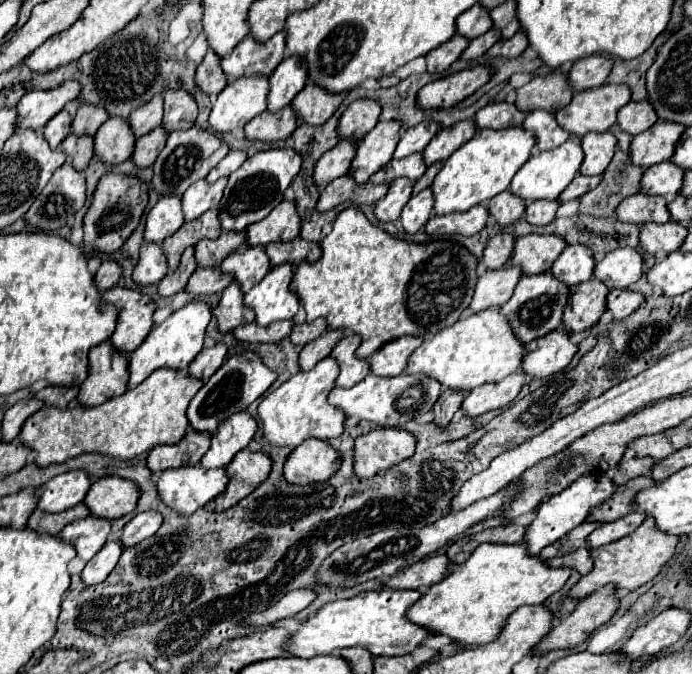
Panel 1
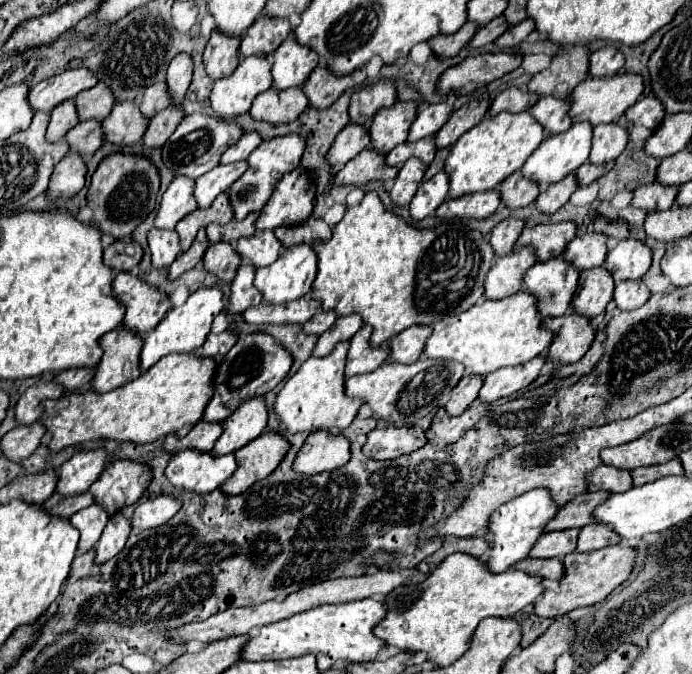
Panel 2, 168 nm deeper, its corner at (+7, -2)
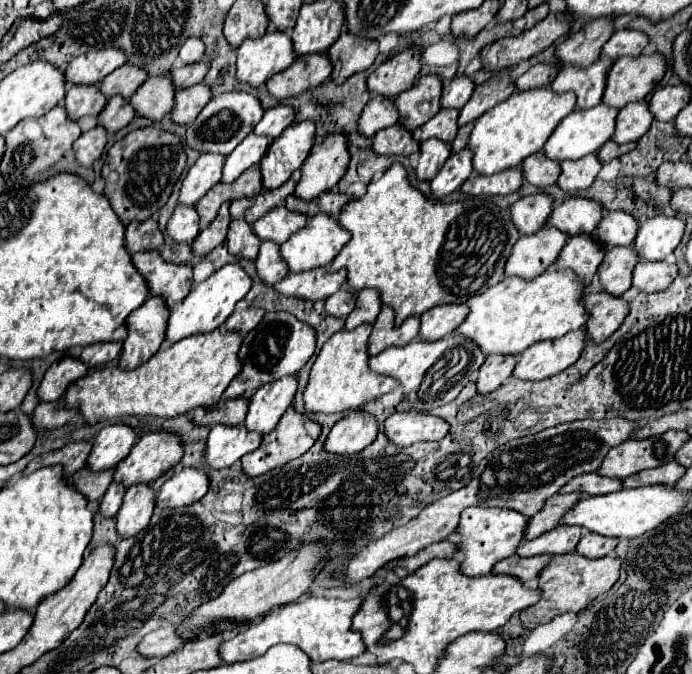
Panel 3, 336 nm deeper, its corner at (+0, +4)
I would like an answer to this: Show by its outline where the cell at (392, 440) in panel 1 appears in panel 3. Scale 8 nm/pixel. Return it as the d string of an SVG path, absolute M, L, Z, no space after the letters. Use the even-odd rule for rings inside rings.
M404 411L386 419L384 433L394 445L408 447L420 441L440 441L448 433L448 423L426 413Z

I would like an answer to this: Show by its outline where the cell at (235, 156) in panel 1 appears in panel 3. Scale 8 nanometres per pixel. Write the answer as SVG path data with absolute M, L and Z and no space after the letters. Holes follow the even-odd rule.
M278 105L278 107L272 107L268 111L264 111L264 117L260 119L260 123L254 127L252 133L256 135L264 135L264 137L278 137L288 125L294 123L294 109L288 107L288 105Z

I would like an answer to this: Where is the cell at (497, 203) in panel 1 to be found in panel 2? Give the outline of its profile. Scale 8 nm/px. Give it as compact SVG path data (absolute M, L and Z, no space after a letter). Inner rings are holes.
M521 171L509 175L501 183L501 199L507 203L507 207L517 209L533 203L539 197L539 185L527 177L523 177Z

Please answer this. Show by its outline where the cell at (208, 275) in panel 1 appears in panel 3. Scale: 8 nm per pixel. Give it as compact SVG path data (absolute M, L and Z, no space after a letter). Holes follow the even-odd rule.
M242 219L232 221L232 225L228 227L226 239L228 239L228 253L230 255L238 255L238 257L244 257L250 261L256 259L258 249L260 249L260 241L252 233L252 225L248 225Z

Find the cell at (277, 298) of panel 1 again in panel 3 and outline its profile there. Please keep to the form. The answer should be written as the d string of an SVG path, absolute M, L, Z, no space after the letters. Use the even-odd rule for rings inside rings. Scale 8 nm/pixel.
M330 215L310 217L304 229L294 233L282 247L280 257L288 265L288 273L304 273L308 269L326 267L346 245L350 235Z

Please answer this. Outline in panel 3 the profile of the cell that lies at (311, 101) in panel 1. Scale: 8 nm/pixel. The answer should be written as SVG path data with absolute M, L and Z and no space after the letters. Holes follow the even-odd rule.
M342 33L340 39L326 51L330 63L332 63L332 75L330 79L336 83L344 83L352 73L368 69L376 55L378 55L378 43L376 41L362 41L350 33Z

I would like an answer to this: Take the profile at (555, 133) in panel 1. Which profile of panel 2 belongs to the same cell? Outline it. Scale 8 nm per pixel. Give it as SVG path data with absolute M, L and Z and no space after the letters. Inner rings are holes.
M545 95L531 107L531 113L545 127L547 133L555 135L555 133L567 131L573 125L573 121L569 117L569 107L571 107L569 97L557 99L553 95Z

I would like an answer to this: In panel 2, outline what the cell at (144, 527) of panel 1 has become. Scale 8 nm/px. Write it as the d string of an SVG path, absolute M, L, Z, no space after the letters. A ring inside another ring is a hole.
M157 495L153 499L147 499L139 503L139 507L135 509L131 521L133 531L159 527L161 523L167 523L179 509L181 509L181 501L173 495Z

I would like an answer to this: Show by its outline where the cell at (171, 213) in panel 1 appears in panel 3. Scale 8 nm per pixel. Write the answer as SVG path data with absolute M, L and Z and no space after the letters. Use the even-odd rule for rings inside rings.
M212 153L200 155L182 181L178 203L196 205L198 199L202 199L220 181L222 163L224 163L222 155L212 155Z

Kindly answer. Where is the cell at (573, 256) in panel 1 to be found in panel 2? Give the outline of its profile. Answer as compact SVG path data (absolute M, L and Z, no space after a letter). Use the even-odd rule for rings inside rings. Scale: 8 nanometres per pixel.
M581 233L567 245L563 257L581 271L589 267L599 267L605 263L609 251L607 241L609 237L603 233Z

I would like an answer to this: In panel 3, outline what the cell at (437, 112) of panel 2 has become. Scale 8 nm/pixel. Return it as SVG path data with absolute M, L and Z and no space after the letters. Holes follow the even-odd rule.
M462 75L462 77L454 77L442 91L442 99L440 99L440 109L456 109L460 111L470 95L474 91L474 83L470 77Z

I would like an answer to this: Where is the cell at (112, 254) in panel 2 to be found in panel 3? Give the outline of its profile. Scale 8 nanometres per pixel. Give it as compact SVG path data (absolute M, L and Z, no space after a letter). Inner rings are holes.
M148 219L144 223L132 221L126 227L126 237L124 239L126 239L126 251L130 255L134 255L138 251L158 251L164 243L156 219ZM146 233L154 233L154 235L146 237Z

